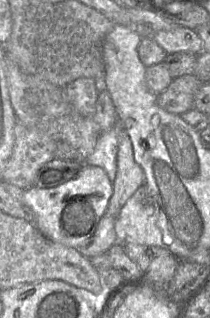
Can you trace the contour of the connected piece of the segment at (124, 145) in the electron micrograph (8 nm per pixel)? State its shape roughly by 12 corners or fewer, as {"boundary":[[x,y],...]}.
{"boundary":[[118,128],[117,174],[106,213],[117,217],[144,182],[128,134]]}

